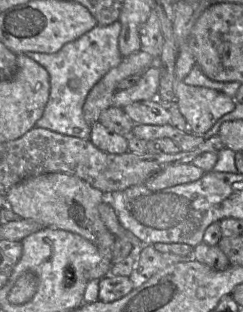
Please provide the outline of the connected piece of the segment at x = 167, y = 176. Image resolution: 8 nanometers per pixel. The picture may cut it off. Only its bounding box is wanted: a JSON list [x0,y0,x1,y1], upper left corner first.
[145,163,205,190]

